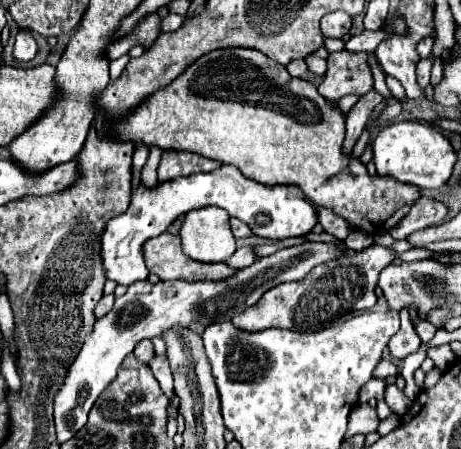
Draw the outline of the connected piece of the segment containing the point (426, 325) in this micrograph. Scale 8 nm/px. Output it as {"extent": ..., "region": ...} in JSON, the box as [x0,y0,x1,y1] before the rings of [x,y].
{"extent":[408,305,436,343],"region":[[[410,305],[408,307],[409,314],[415,324],[415,329],[421,338],[422,342],[426,343],[430,341],[435,333],[436,333],[436,328],[428,321],[426,320],[421,320],[418,319],[417,314],[414,310],[416,310],[414,305]]]}

